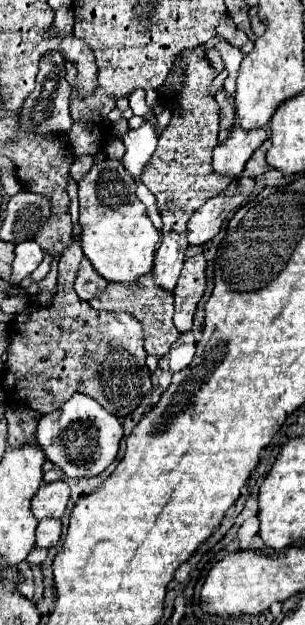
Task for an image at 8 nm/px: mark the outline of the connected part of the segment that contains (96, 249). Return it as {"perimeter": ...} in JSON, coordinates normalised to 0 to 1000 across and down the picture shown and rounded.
{"perimeter":[[[380,254],[308,261],[256,290],[269,402],[308,430],[361,453],[439,453],[498,434],[525,370],[485,350],[472,325],[446,315],[446,290]]]}

